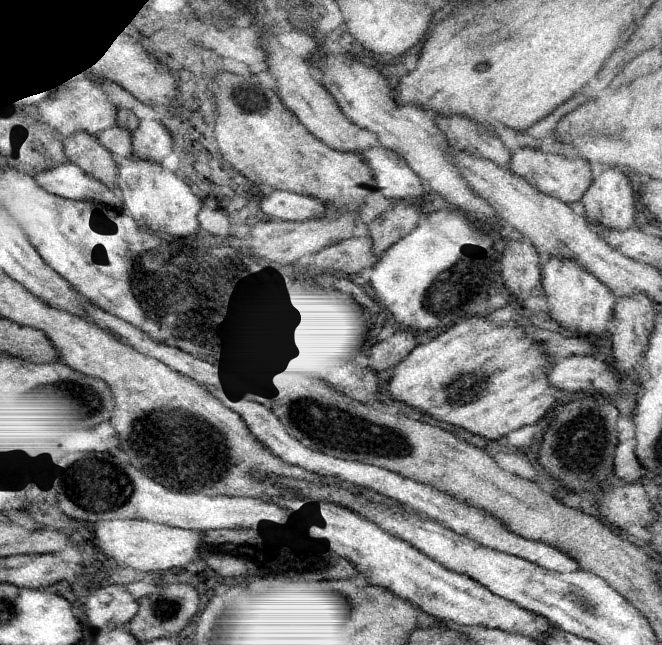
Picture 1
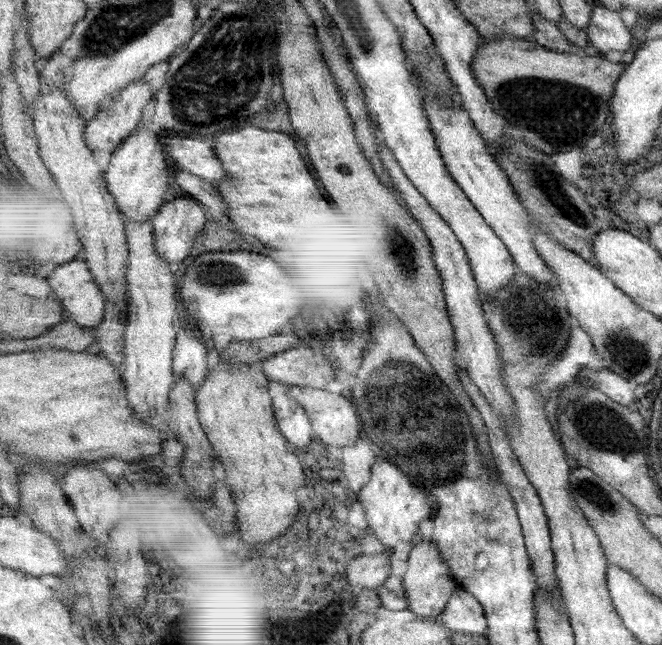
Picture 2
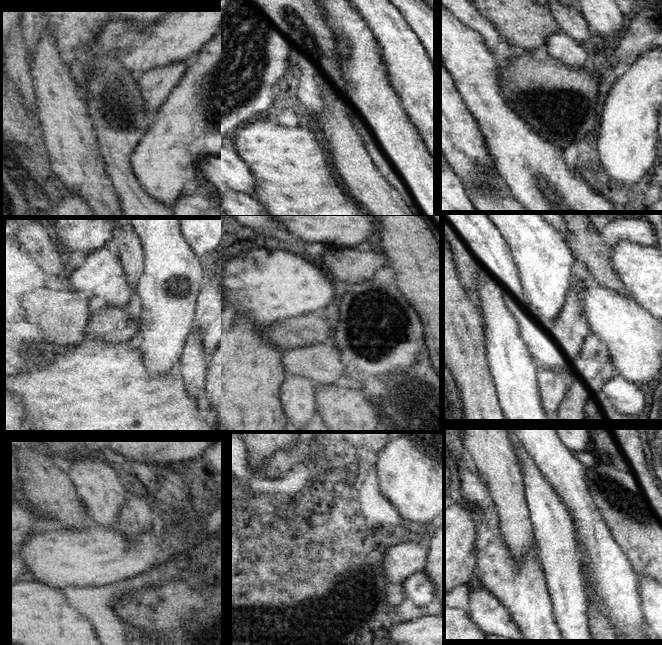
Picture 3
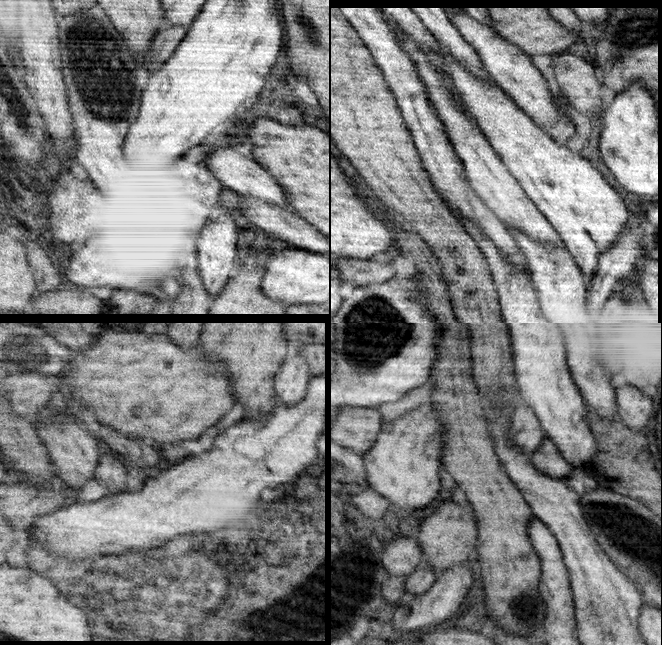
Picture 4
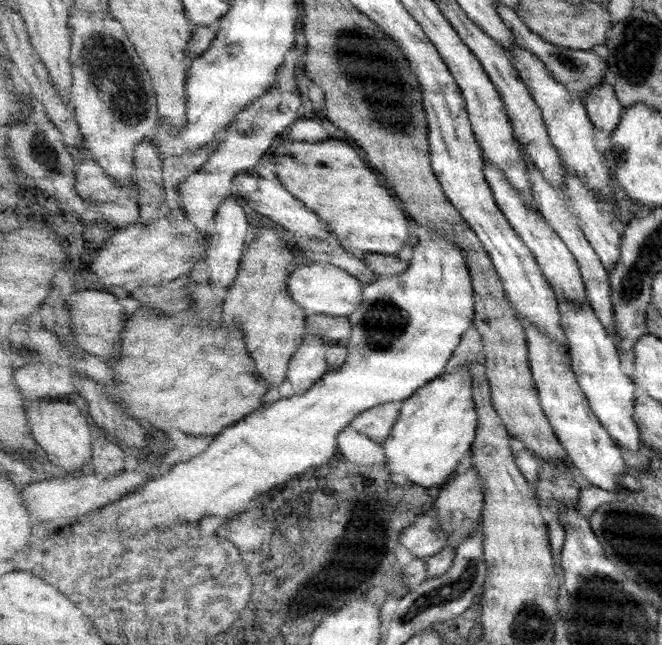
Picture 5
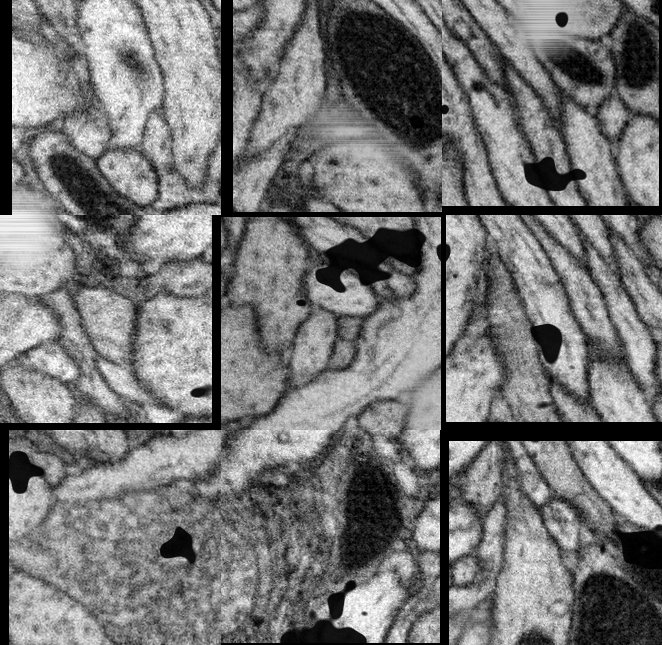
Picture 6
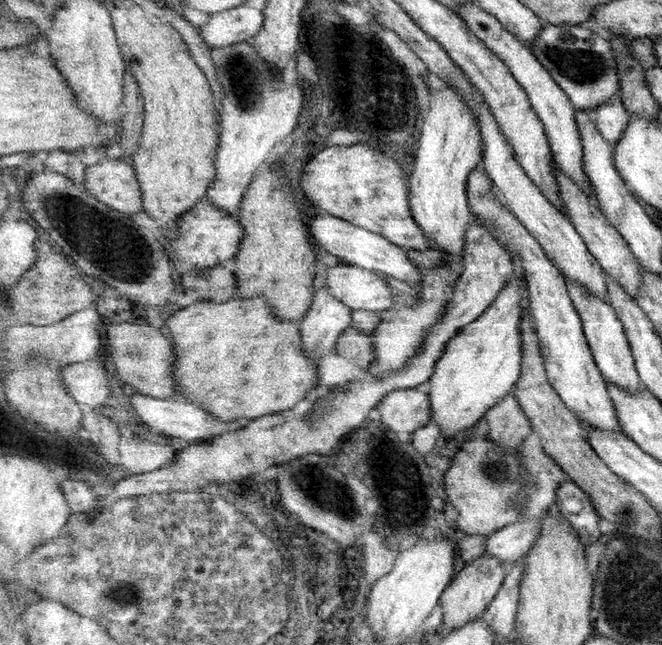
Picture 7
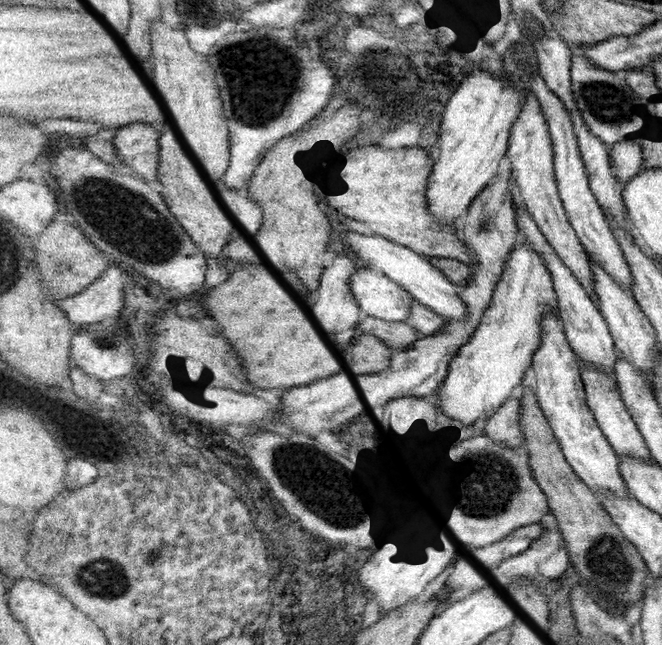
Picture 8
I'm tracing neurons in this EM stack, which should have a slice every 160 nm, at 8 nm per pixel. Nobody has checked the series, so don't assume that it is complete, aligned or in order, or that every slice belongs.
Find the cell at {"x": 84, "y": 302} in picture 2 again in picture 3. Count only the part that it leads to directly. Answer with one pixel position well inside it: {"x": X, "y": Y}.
{"x": 102, "y": 273}

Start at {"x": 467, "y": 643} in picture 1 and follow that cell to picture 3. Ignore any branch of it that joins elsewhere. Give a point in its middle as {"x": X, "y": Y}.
{"x": 528, "y": 26}

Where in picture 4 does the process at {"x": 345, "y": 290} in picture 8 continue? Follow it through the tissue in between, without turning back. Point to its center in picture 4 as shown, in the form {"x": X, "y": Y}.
{"x": 293, "y": 380}

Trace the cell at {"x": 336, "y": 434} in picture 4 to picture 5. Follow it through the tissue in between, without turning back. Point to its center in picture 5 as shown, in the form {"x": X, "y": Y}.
{"x": 378, "y": 423}

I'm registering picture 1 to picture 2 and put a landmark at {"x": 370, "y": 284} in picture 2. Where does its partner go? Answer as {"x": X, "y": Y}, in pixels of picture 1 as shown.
{"x": 323, "y": 382}

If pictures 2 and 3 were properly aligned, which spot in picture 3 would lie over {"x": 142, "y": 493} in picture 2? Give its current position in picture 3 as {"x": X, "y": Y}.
{"x": 156, "y": 503}

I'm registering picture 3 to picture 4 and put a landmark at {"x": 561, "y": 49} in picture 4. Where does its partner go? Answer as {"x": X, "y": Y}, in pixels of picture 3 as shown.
{"x": 570, "y": 43}

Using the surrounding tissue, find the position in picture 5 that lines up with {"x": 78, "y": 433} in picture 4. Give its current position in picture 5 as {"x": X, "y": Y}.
{"x": 78, "y": 436}

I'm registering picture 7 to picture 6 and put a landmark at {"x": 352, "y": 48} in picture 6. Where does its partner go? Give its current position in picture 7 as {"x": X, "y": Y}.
{"x": 317, "y": 52}

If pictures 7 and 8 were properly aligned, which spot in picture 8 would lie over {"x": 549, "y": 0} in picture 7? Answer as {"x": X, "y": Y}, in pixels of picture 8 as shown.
{"x": 571, "y": 23}

